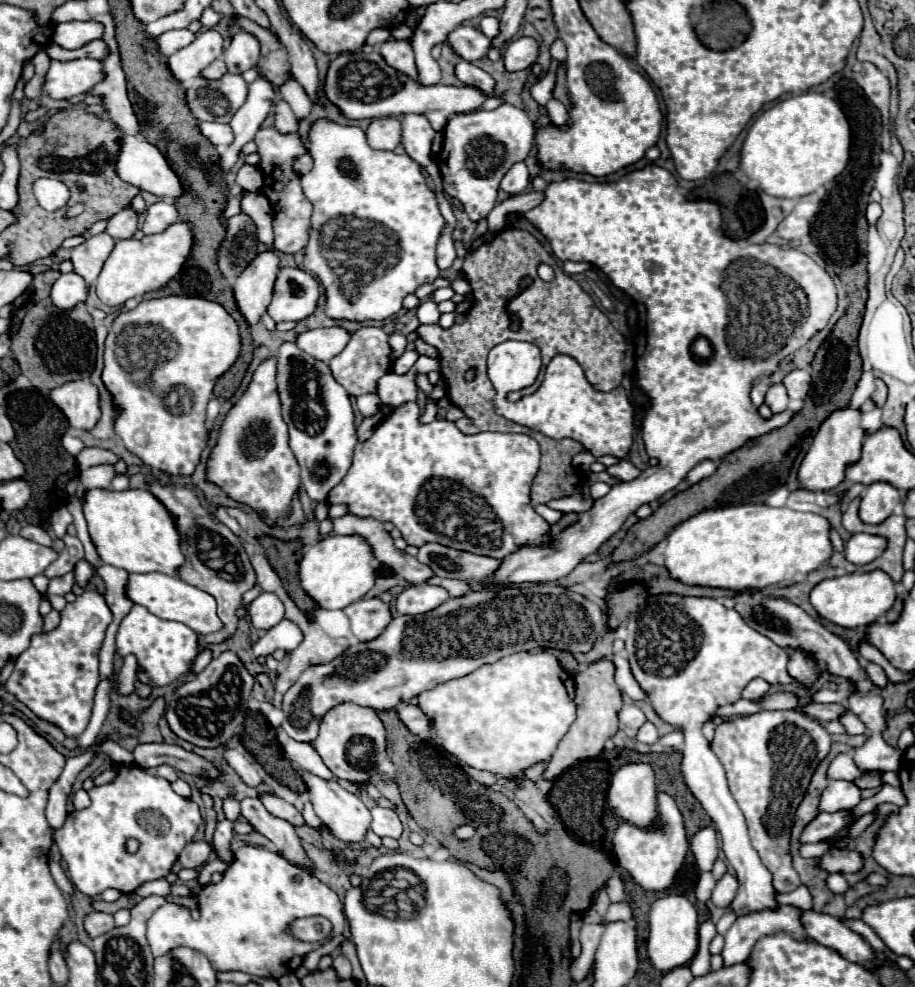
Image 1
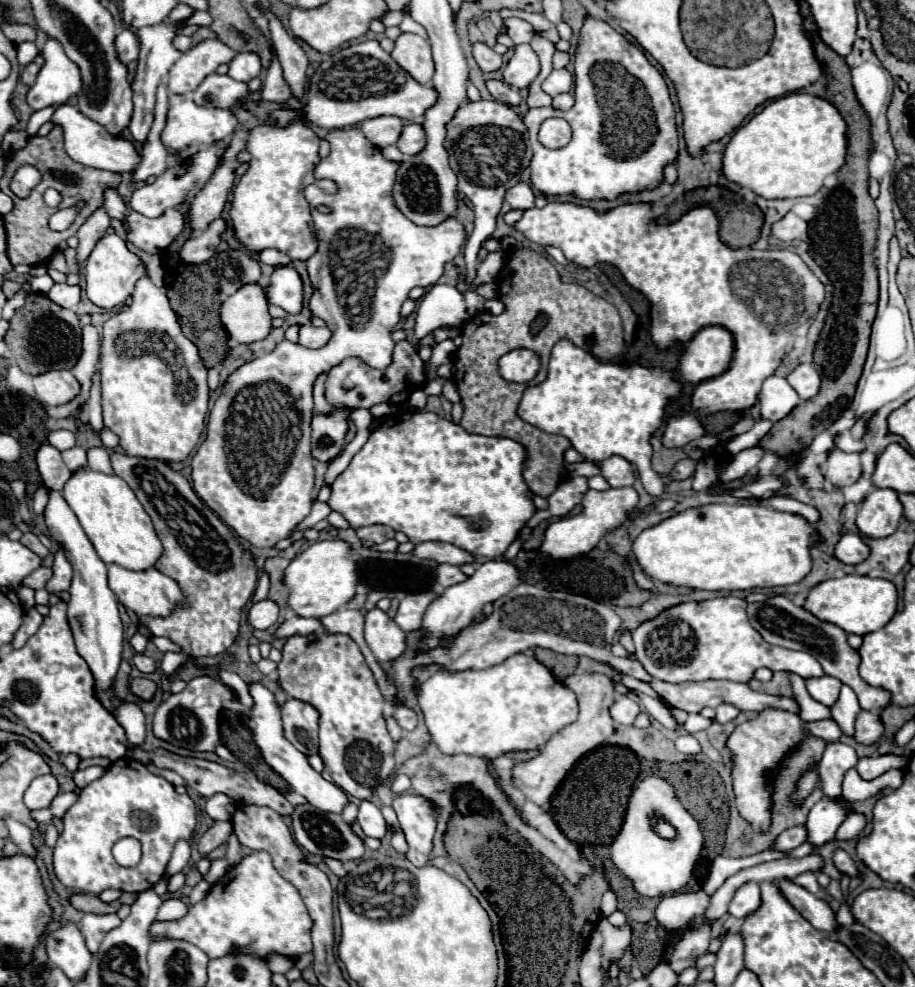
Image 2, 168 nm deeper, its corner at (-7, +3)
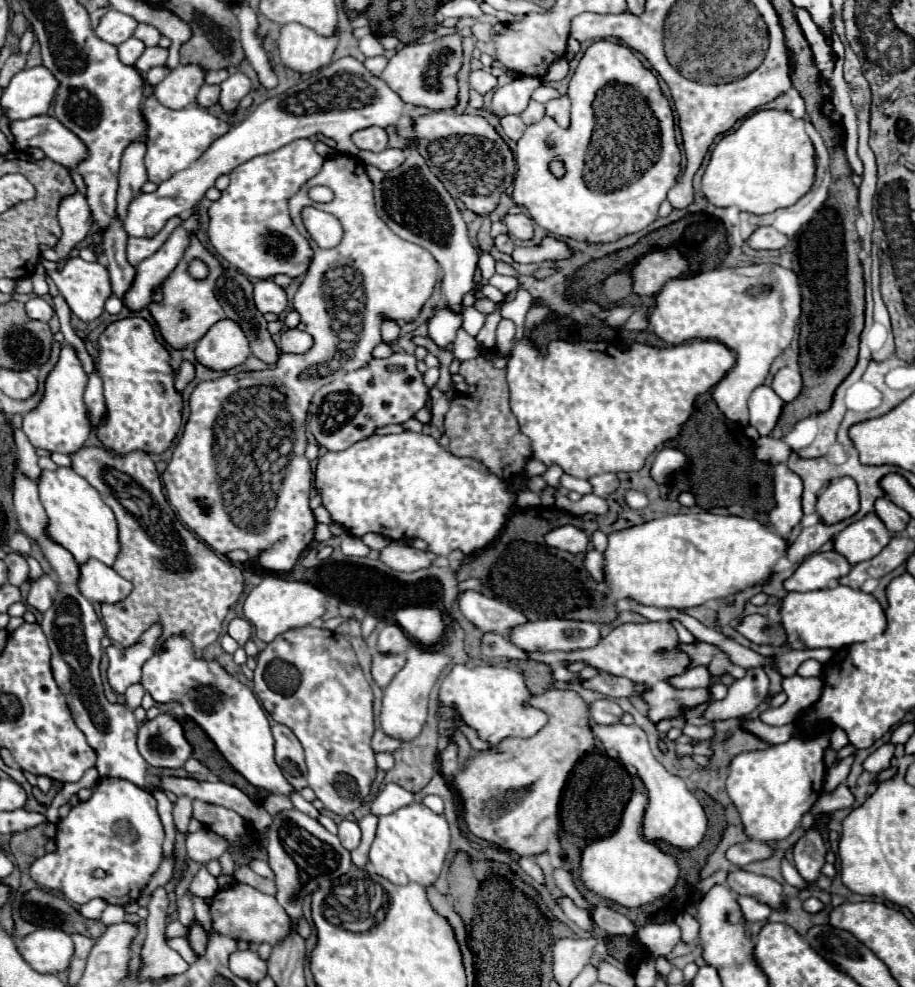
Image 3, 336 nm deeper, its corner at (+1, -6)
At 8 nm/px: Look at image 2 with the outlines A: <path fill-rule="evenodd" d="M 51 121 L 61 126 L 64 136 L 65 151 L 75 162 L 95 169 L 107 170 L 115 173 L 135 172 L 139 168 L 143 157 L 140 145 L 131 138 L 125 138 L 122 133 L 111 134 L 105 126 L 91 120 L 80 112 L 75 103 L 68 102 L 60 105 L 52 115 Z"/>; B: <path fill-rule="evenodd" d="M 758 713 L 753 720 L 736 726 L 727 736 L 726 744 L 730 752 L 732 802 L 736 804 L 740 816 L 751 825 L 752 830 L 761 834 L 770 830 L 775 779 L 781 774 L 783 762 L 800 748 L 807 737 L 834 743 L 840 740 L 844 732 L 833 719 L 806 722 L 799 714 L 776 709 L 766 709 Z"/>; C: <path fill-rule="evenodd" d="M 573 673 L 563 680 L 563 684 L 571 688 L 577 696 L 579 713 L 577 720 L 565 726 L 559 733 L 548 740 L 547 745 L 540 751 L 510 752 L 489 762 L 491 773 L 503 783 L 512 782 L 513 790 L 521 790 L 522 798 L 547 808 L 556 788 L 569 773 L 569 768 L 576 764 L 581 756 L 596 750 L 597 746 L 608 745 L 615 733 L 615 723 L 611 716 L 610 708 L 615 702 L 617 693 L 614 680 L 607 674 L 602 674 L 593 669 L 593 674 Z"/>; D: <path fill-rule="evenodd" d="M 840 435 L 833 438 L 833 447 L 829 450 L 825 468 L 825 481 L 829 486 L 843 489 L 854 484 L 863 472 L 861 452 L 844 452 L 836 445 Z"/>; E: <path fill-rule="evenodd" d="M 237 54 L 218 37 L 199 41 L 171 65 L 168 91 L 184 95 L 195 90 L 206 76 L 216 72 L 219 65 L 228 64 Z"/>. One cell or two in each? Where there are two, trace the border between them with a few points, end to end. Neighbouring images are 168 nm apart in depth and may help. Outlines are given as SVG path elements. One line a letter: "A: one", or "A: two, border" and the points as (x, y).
A: one
B: one
C: two, border (539, 753), (530, 759), (519, 760), (514, 764), (511, 768), (512, 781)
D: one
E: one

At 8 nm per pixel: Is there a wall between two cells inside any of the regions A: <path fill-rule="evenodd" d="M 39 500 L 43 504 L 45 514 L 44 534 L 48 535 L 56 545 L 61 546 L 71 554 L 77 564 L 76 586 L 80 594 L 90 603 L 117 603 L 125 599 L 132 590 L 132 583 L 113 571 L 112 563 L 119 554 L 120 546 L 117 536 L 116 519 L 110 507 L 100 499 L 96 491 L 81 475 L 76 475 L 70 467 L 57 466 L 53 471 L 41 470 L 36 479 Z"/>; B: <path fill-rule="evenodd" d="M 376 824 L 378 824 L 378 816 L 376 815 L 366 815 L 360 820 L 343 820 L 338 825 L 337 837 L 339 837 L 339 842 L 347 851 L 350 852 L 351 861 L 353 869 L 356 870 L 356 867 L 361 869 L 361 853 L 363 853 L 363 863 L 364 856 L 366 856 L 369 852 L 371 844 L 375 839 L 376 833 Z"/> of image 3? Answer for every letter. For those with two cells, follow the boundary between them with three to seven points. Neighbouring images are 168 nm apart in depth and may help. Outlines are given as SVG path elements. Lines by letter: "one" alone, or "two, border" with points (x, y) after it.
A: two, border (77, 565), (86, 559), (96, 558), (111, 566)
B: two, border (357, 820), (360, 829), (360, 840), (350, 852)

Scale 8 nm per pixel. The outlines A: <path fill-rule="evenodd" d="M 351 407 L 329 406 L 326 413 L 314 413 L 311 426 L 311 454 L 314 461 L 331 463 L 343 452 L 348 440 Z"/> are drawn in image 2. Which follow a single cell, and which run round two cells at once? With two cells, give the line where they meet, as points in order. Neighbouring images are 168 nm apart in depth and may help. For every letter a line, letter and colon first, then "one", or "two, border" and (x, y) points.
A: one

